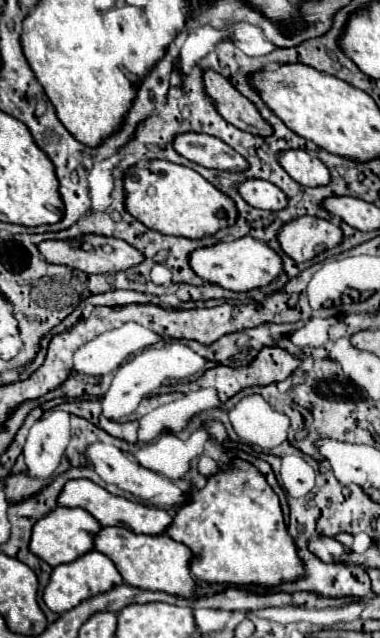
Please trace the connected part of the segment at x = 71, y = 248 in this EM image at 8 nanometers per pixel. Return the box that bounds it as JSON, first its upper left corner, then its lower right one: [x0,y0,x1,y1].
[39,235,145,273]

